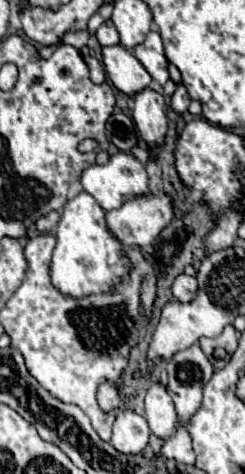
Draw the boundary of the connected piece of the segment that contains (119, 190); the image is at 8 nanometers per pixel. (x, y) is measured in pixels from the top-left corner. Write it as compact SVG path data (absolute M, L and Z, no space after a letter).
M126 152L110 156L104 166L90 166L82 172L80 182L104 210L114 210L122 206L124 200L148 192L148 176L144 166Z

